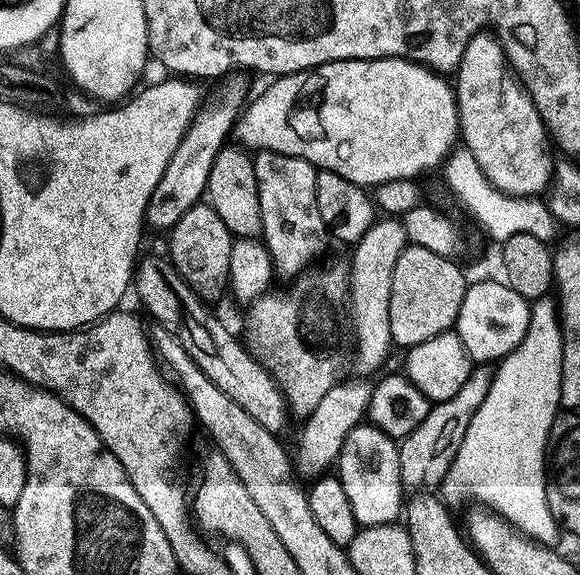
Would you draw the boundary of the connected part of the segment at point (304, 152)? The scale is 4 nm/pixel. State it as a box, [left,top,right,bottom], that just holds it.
[233,57,460,187]

